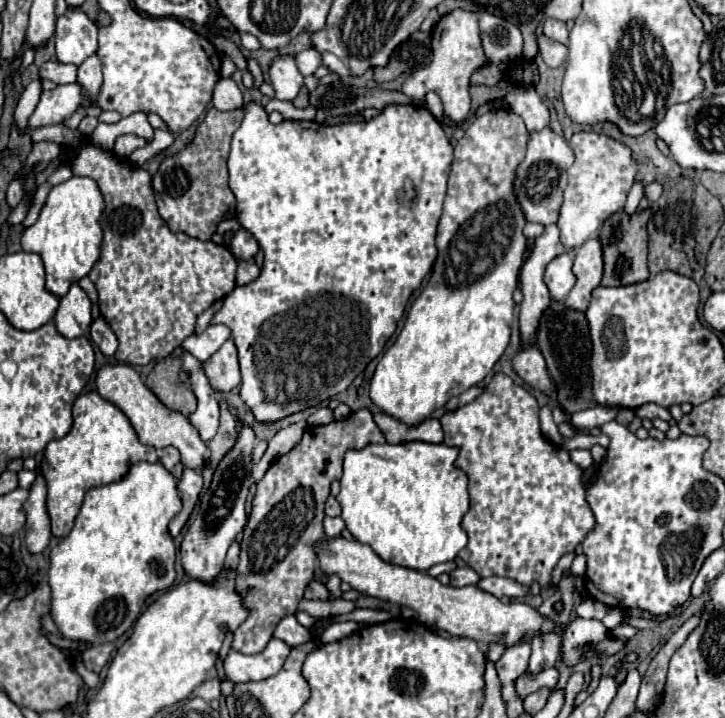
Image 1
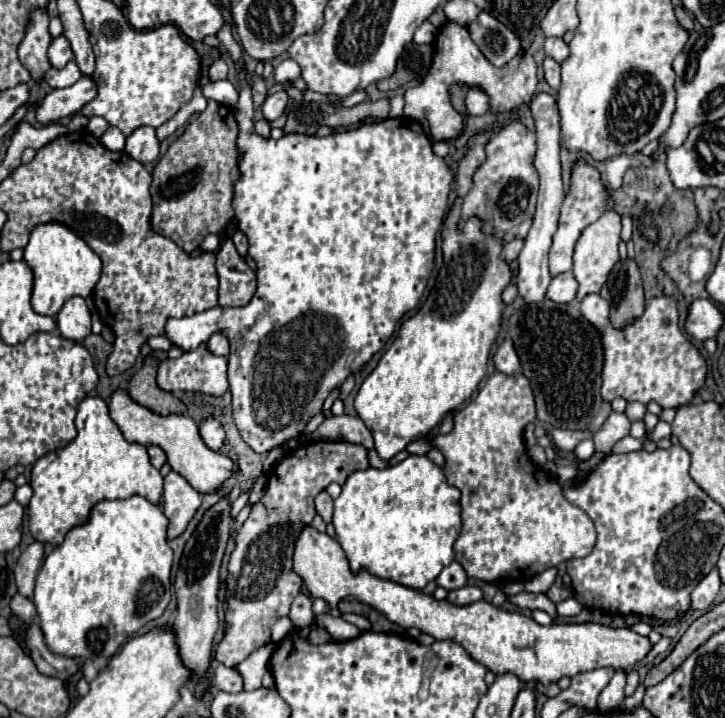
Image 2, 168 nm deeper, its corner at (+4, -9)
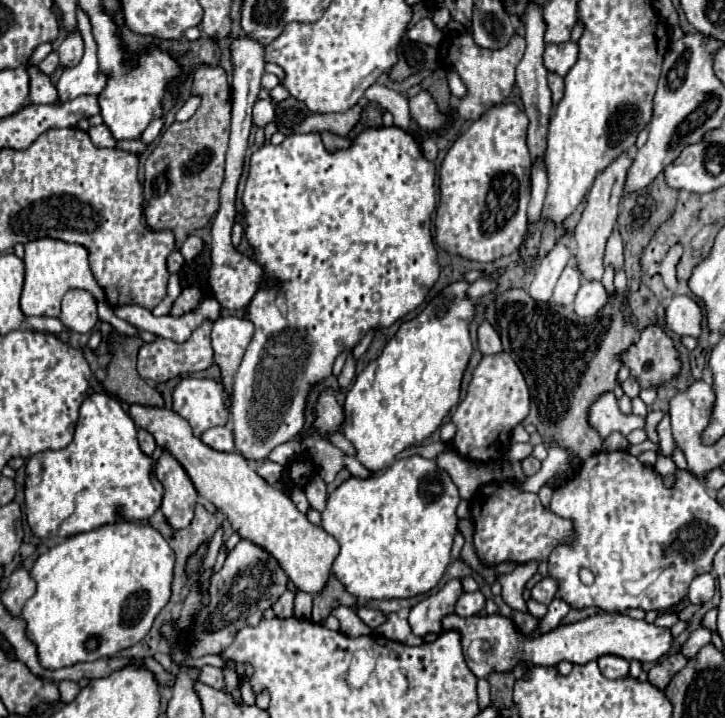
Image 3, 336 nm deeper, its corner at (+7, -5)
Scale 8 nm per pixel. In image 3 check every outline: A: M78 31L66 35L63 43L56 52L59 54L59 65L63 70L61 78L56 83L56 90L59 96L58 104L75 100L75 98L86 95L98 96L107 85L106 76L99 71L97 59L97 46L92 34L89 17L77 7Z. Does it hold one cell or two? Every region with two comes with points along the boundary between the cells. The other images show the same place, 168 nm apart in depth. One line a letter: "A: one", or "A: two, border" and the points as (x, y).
A: two, border (79, 30), (83, 43), (82, 57), (75, 65), (64, 69)

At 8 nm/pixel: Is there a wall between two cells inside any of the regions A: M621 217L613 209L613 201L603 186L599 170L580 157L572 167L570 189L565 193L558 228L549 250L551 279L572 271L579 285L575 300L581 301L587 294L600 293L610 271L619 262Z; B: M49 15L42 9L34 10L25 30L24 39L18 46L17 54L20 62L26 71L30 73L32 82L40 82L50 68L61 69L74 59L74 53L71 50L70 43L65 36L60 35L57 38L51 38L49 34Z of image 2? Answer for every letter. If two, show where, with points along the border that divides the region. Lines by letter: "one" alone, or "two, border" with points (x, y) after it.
A: two, border (612, 209), (606, 209), (579, 234), (574, 244), (571, 270)
B: two, border (53, 38), (47, 47), (46, 53), (49, 64), (52, 67)

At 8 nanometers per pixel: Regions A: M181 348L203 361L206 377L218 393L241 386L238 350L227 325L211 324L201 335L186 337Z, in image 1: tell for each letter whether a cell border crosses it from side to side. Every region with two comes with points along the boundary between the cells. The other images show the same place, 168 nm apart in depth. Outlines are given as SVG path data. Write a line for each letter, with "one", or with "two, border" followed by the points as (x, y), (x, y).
A: two, border (230, 338), (216, 350), (203, 361)

